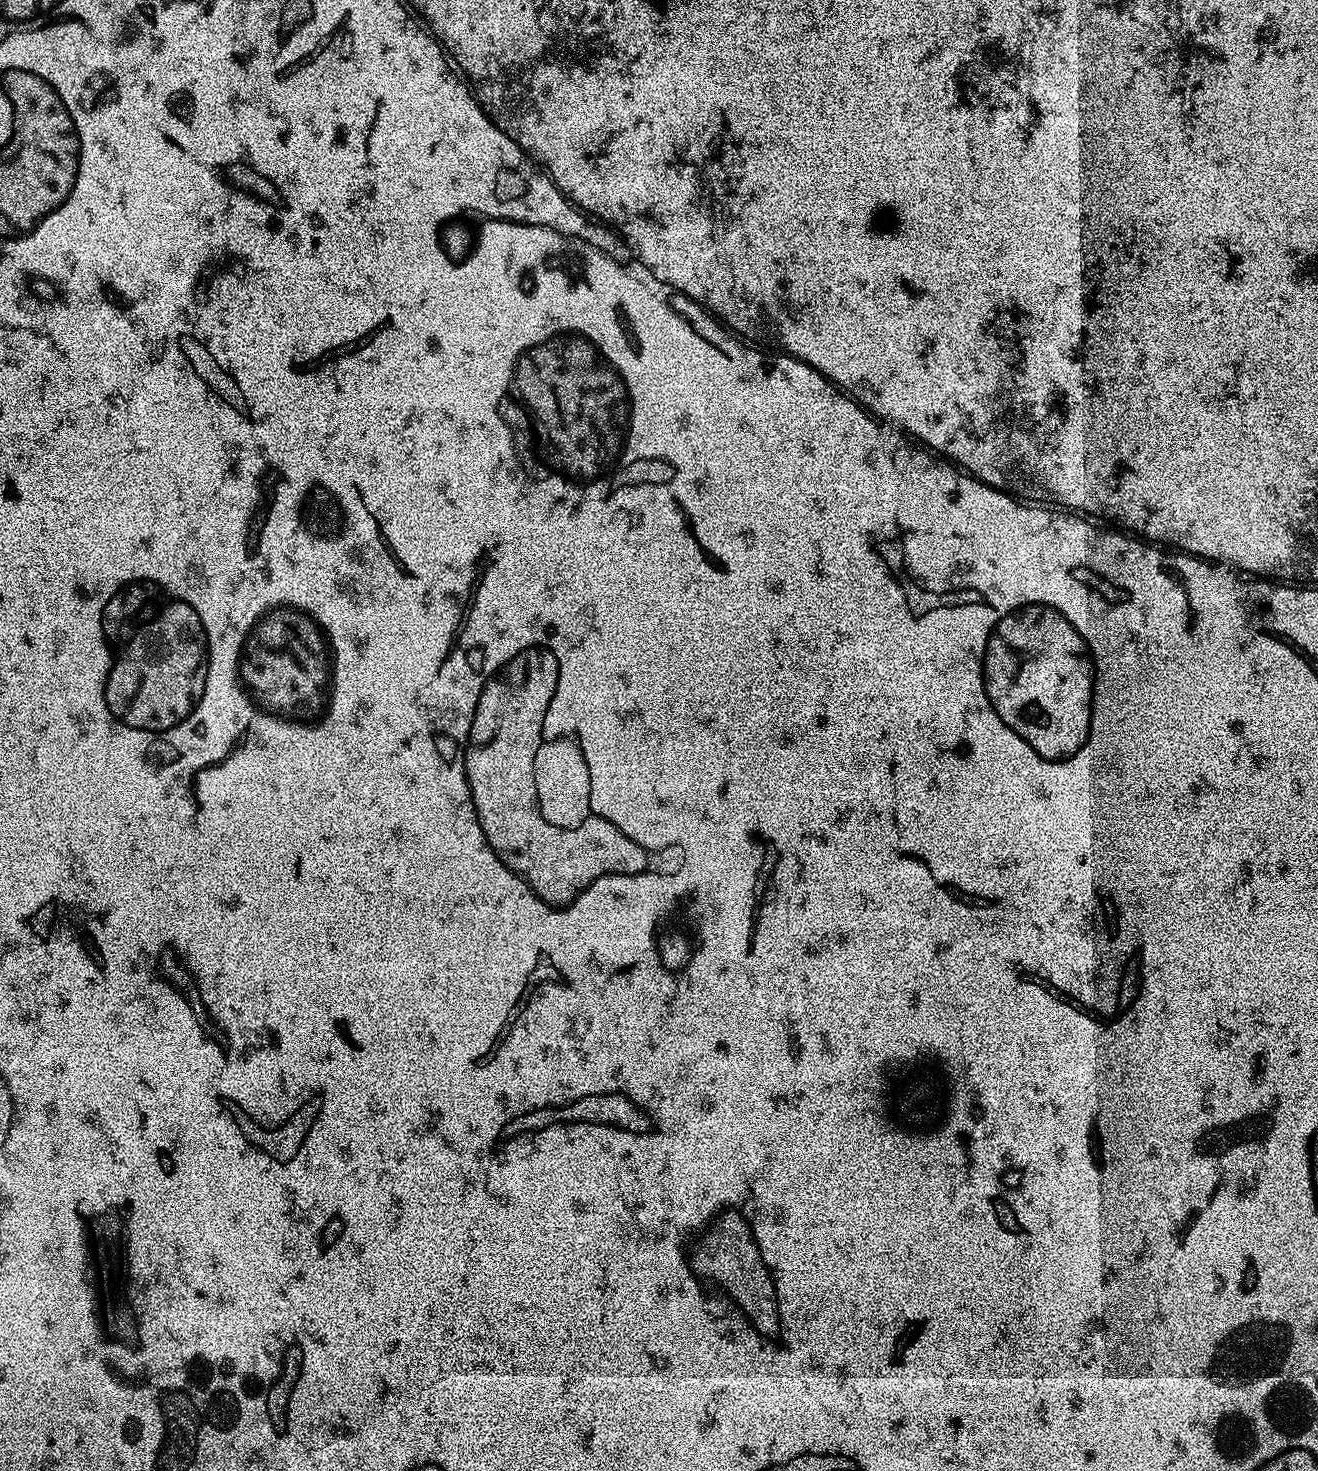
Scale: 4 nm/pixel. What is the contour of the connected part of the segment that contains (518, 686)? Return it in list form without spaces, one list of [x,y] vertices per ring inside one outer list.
[[[527,648],[516,657],[491,680],[482,690],[480,701],[476,703],[476,713],[472,716],[472,729],[468,735],[466,749],[466,771],[468,782],[472,789],[472,804],[476,807],[476,816],[480,819],[482,830],[490,842],[492,849],[498,854],[498,858],[514,874],[522,877],[534,890],[534,894],[542,902],[546,902],[551,908],[556,904],[556,659],[551,648]]]

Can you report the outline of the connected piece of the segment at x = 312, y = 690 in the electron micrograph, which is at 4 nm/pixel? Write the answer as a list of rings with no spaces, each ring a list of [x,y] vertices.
[[[277,610],[261,619],[252,629],[246,651],[240,661],[240,678],[259,707],[271,710],[280,718],[308,718],[316,707],[321,707],[330,684],[330,648],[322,639],[322,633],[315,620],[295,610]]]

